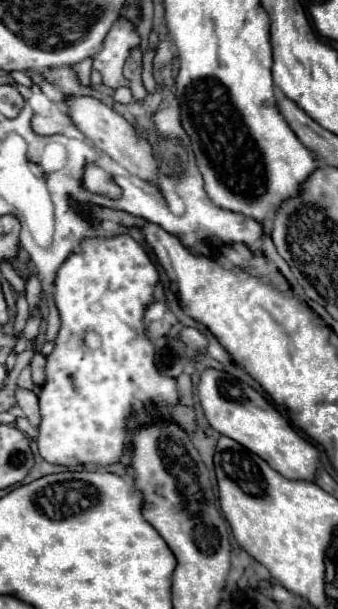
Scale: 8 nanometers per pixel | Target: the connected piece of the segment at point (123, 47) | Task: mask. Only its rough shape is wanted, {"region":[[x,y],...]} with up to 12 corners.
{"region":[[118,19],[94,57],[104,85],[130,85],[122,65],[140,37],[134,25]]}

